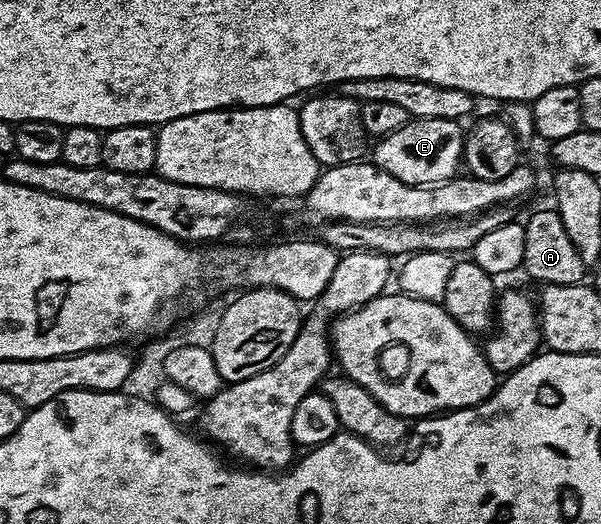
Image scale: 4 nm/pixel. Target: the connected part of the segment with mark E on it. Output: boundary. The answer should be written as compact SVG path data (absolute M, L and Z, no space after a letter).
M414 118L403 124L403 128L377 138L377 147L371 150L371 161L383 172L395 176L395 180L403 180L412 186L448 182L458 177L463 166L463 130L457 126L460 125L454 120Z

